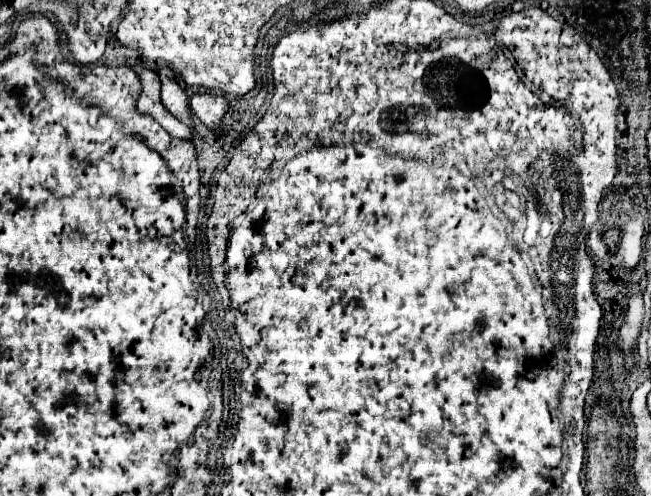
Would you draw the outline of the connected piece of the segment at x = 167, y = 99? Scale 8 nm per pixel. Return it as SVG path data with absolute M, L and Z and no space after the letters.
M159 68L157 70L159 80L161 80L161 102L163 106L177 116L181 122L191 124L189 120L189 102L187 94L181 90L181 86L175 82L175 74L169 68Z

